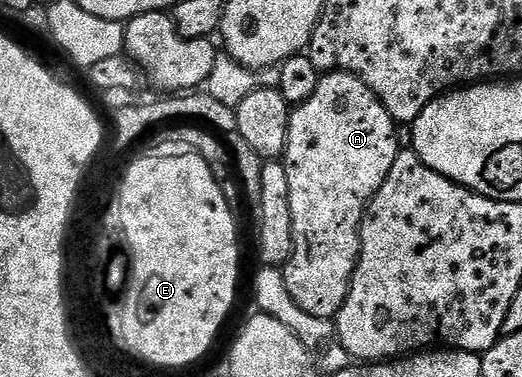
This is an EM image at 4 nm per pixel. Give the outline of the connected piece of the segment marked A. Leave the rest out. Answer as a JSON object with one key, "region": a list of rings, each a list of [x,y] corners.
{"region":[[[328,72],[320,75],[317,90],[303,104],[292,107],[289,118],[289,138],[282,163],[289,177],[289,210],[293,214],[293,250],[281,271],[289,298],[313,314],[313,318],[334,320],[349,294],[351,279],[359,257],[359,227],[367,205],[381,190],[393,162],[399,157],[401,145],[395,120],[385,106],[353,74]]]}

